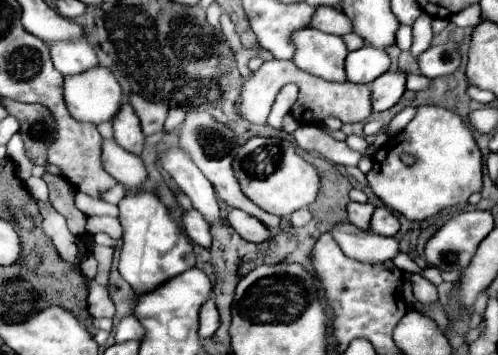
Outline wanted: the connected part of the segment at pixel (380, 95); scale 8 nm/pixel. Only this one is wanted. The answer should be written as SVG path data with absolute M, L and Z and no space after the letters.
M384 72L372 82L372 106L374 112L382 112L392 108L406 90L406 72Z

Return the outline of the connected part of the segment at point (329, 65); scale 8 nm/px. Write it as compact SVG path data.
M306 28L296 32L296 66L312 72L330 82L346 82L344 60L348 56L348 48L340 36L324 34L314 28Z

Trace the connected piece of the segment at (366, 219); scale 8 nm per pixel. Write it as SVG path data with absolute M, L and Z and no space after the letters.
M350 202L348 204L348 220L362 230L370 230L372 214L374 214L374 204L370 204L370 202L366 202L366 204Z

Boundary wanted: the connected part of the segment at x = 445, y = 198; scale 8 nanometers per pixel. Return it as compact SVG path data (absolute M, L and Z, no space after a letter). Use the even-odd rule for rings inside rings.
M418 108L414 120L394 138L388 138L376 154L372 154L372 170L366 174L370 188L374 194L394 212L404 214L408 220L424 220L428 216L438 214L444 208L462 206L468 202L468 196L482 190L482 154L476 146L476 140L472 136L472 130L466 126L466 122L456 116L454 112L448 112L444 108ZM408 152L418 158L414 166L406 166L400 160L400 154Z

